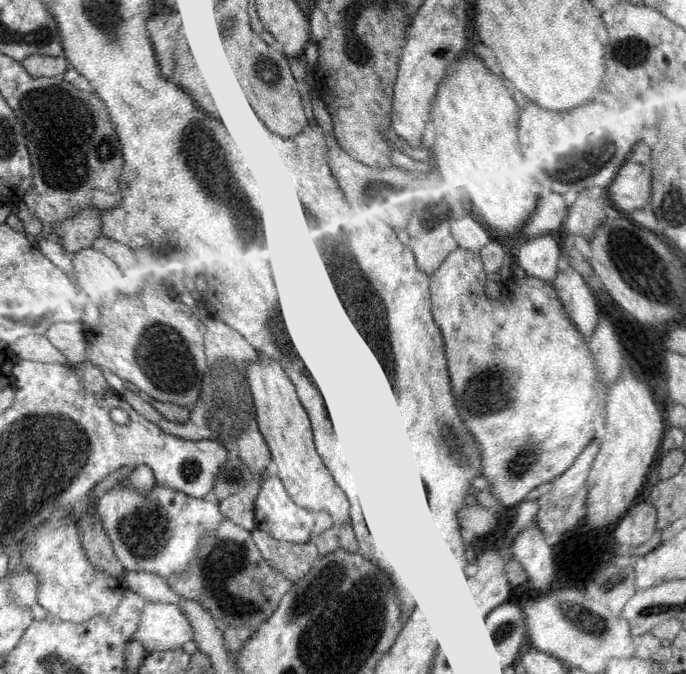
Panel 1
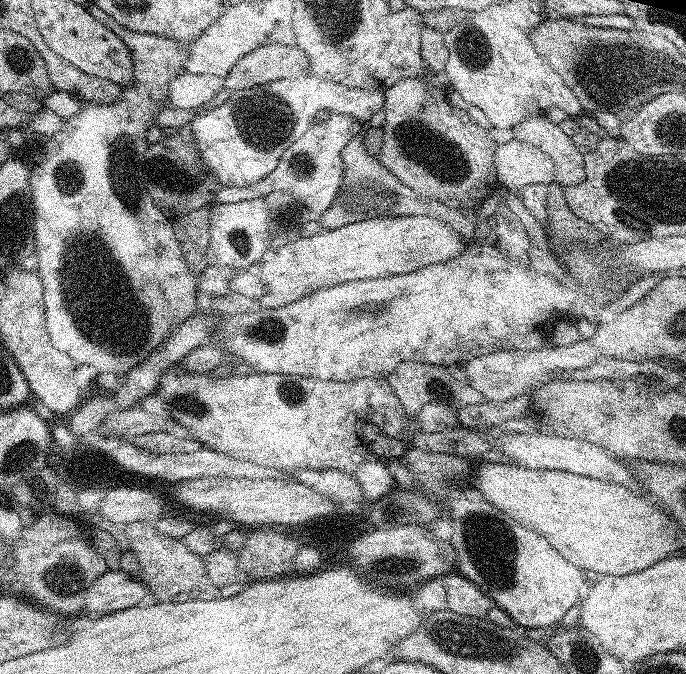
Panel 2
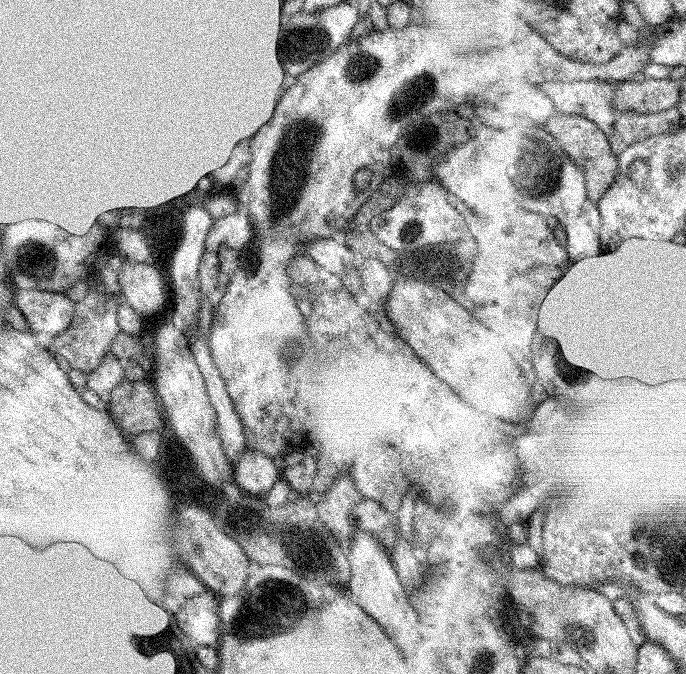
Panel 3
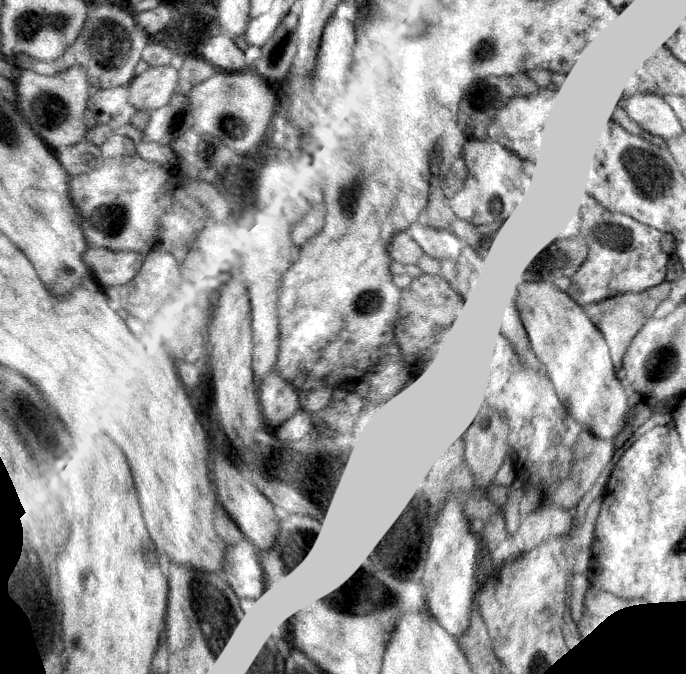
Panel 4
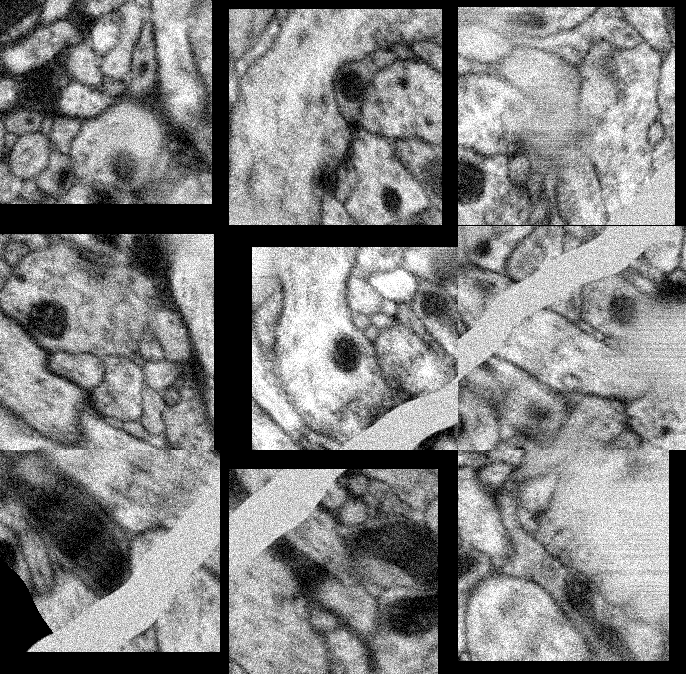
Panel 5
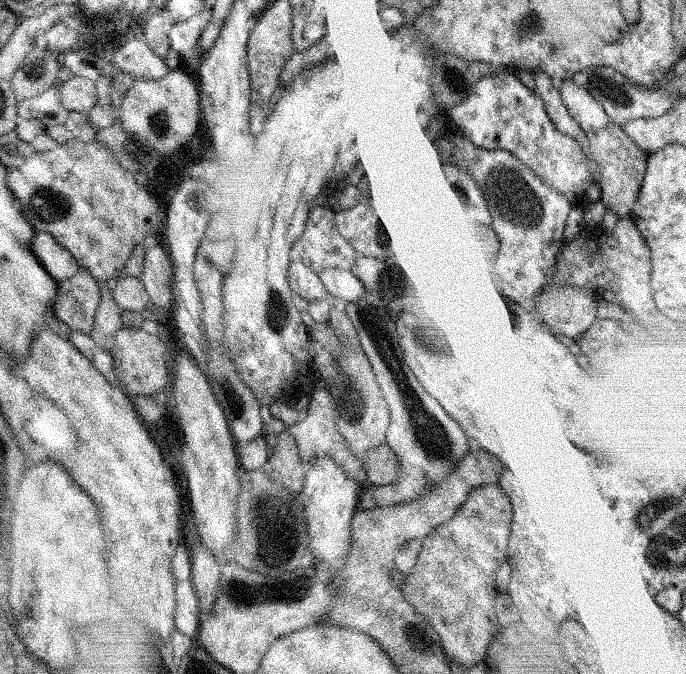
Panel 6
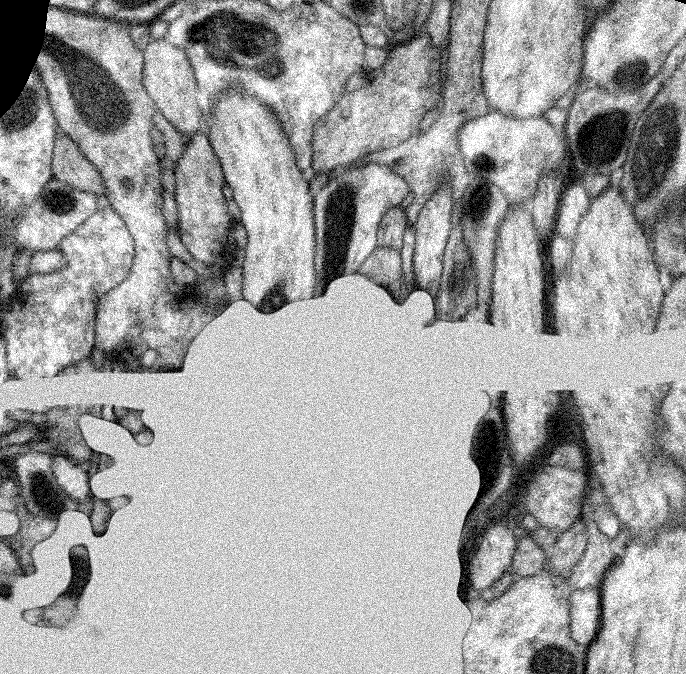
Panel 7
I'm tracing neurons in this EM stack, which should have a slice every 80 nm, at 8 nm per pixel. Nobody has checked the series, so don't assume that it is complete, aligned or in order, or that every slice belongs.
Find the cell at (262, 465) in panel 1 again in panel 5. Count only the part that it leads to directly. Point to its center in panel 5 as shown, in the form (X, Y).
(536, 261)

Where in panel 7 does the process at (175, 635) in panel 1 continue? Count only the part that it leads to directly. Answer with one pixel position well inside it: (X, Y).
(74, 479)

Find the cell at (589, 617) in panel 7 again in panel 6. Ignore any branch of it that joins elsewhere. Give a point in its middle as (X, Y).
(57, 262)

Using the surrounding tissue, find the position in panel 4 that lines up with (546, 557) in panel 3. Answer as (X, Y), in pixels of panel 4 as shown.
(603, 558)

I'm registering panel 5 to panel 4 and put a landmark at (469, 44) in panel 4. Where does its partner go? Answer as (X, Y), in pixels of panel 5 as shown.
(332, 34)

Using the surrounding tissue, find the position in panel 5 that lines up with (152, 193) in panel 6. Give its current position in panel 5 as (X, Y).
(147, 262)

